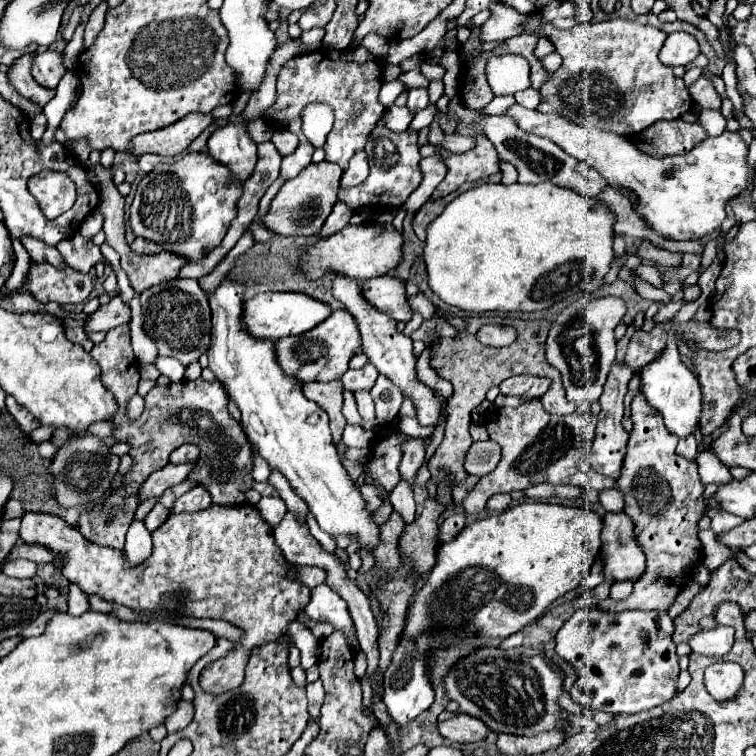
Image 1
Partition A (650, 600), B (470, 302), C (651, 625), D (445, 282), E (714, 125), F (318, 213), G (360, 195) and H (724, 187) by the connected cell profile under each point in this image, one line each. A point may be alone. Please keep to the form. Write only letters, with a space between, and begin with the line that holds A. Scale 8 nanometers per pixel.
A
B D
C
E
F
G
H

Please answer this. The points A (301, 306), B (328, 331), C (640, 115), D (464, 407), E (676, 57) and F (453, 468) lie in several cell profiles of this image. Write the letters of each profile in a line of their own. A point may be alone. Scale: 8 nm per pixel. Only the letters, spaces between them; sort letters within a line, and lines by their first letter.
A
B
C
D F
E

